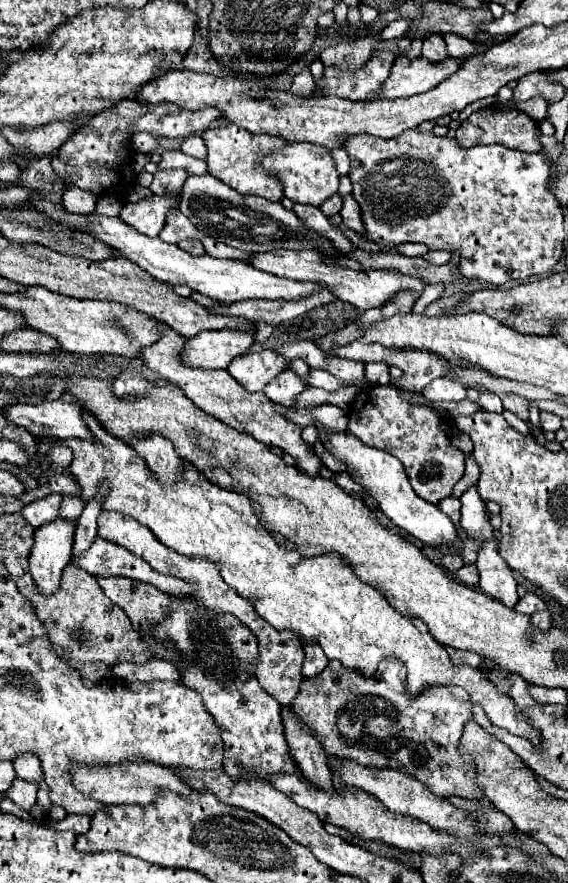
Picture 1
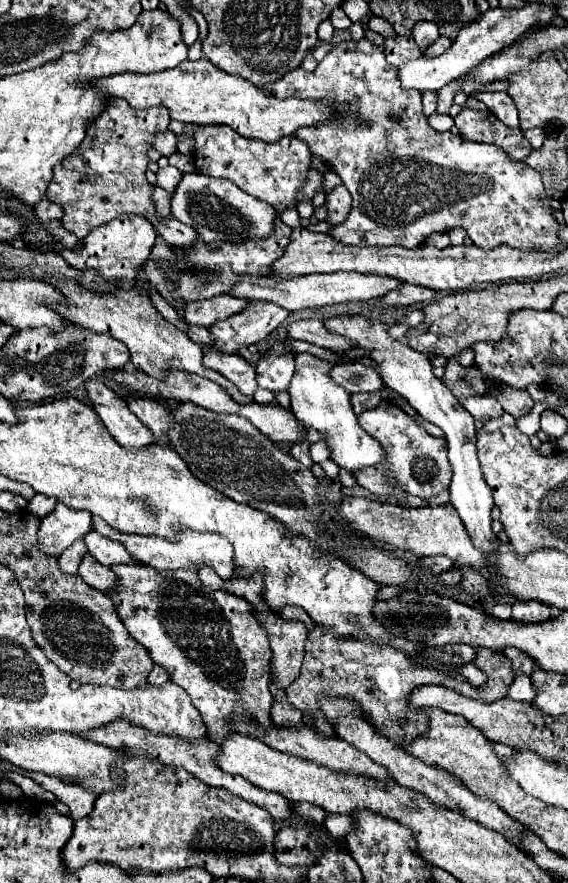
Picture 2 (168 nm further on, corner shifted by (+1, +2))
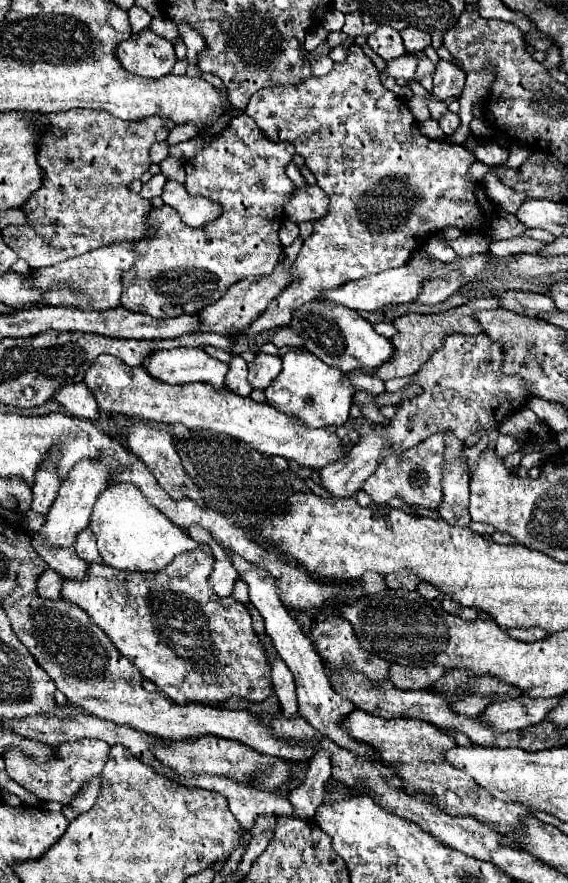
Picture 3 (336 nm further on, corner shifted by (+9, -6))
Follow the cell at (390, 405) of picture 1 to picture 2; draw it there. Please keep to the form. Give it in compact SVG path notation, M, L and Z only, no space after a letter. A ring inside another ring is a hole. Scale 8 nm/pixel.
M384 402L372 410L366 410L358 416L360 426L374 436L386 452L386 460L374 468L360 470L354 478L360 486L370 492L390 498L390 484L398 484L404 492L410 492L422 500L436 496L446 490L450 484L450 466L446 456L446 440L430 436L422 426L418 426L412 416L402 412L394 402Z

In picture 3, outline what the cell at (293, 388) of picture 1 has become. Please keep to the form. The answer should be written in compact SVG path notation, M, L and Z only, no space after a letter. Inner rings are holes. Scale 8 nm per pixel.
M260 352L248 364L248 382L252 388L266 390L266 386L270 386L278 378L280 370L282 370L280 356L270 356L270 354Z

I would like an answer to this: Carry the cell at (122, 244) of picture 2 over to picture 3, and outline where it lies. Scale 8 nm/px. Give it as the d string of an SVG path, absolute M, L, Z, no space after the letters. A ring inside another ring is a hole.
M124 240L124 242L114 242L108 246L102 246L98 250L90 250L82 256L64 260L62 264L32 270L32 280L36 288L46 290L46 296L42 304L48 306L76 306L82 310L108 310L116 308L120 304L120 294L122 294L122 274L134 266L136 252L134 252L134 242ZM62 282L64 286L56 290L54 286Z

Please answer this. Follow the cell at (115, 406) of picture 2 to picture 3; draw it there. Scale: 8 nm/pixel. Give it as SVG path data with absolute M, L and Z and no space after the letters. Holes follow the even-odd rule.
M84 382L62 386L56 392L54 400L58 400L66 408L66 412L72 414L72 416L86 418L86 420L92 420L96 424L102 424L98 402L94 400L94 394L90 392L90 388L86 388Z

